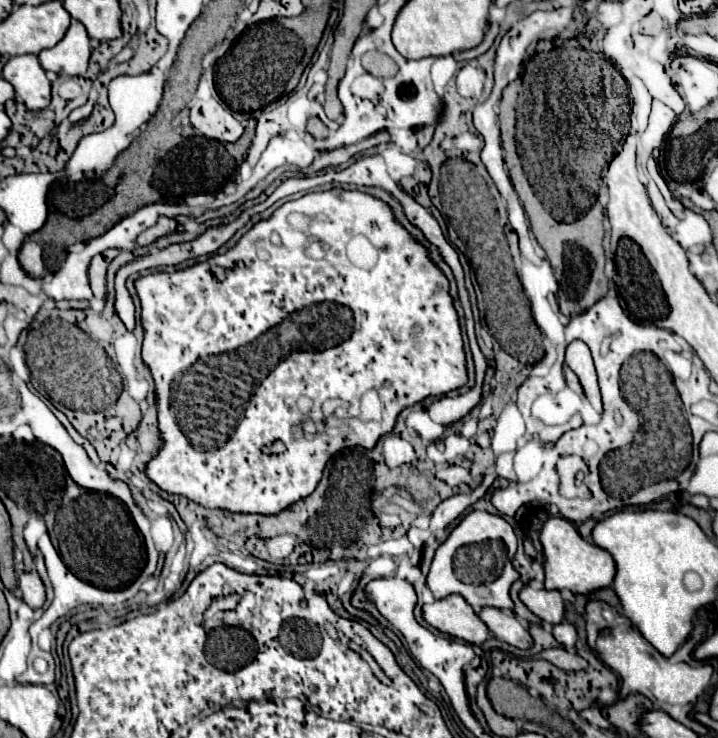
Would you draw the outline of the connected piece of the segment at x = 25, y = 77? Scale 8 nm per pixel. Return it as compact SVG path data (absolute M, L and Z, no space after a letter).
M36 54L14 56L4 64L2 78L8 80L26 108L38 112L50 104L50 82Z

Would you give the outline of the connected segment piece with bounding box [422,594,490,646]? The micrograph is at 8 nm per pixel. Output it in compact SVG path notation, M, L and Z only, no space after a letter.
M452 594L444 600L424 604L422 614L424 620L440 632L462 638L476 646L484 644L490 634L488 626L478 618L478 614L460 594Z

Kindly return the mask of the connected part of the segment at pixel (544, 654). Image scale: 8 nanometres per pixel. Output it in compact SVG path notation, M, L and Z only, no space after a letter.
M550 648L550 650L542 650L538 654L538 658L548 660L550 664L554 664L560 670L584 670L588 666L588 662L584 658L580 658L578 654L570 654L564 648Z

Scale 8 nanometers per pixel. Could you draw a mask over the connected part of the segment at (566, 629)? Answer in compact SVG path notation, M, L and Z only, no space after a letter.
M560 622L554 626L554 638L566 648L566 650L574 650L574 644L576 644L576 630L572 624L568 622Z

